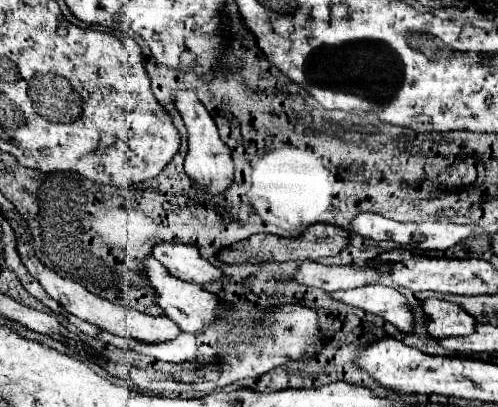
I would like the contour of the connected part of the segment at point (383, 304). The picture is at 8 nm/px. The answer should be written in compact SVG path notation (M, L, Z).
M372 284L372 286L360 286L352 290L340 290L332 292L332 298L362 308L366 312L372 312L376 316L382 316L386 322L394 324L400 332L410 334L414 332L414 312L406 300L404 294L400 294L396 288Z

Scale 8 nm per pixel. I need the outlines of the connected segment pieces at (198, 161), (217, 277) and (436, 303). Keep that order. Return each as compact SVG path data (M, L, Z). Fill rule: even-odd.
M176 92L174 100L176 100L176 108L182 114L182 120L186 124L186 130L188 130L188 154L184 160L186 174L190 176L190 180L196 186L206 190L208 194L226 192L234 180L234 162L232 162L230 148L218 136L218 130L216 130L212 116L200 104L200 100L194 92Z
M158 244L152 252L160 264L172 272L178 280L190 282L190 284L214 284L222 280L222 270L210 264L206 258L200 256L200 250L196 246L188 244Z
M440 298L424 300L424 312L428 316L428 334L438 340L450 336L468 336L476 330L478 324L476 316L468 314L462 306Z

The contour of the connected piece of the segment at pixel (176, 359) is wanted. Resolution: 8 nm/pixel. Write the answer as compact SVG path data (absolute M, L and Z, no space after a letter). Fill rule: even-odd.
M182 332L178 338L172 340L172 344L164 344L160 346L160 360L162 362L172 362L172 364L192 364L196 362L198 350L196 350L196 340L194 334L186 334Z

